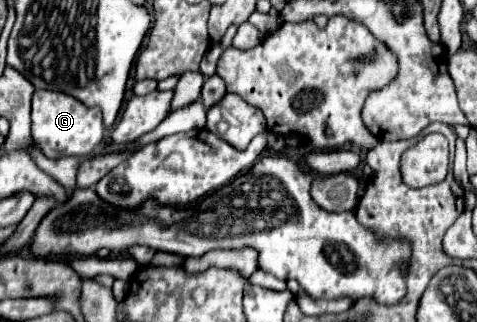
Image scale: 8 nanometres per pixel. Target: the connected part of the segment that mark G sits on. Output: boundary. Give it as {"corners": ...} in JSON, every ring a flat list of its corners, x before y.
{"corners":[[35,91,33,93,33,109,31,109,31,135,37,141,39,149,51,159,59,159,65,155,91,155,95,147,103,139,103,119,101,109,81,105,81,101,69,97,67,93,49,93]]}

